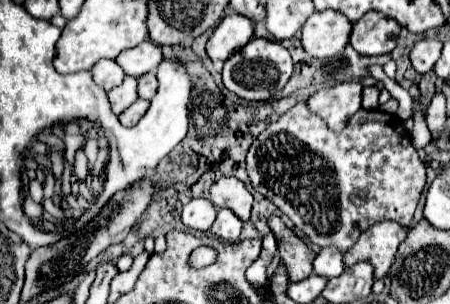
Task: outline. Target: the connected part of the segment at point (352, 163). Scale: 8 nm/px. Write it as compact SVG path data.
M305 103L291 107L251 143L247 153L247 175L255 191L279 207L315 245L337 247L343 253L353 247L367 227L379 221L393 219L401 225L409 225L425 187L425 163L419 159L417 149L411 145L411 135L397 115L379 109L359 109L345 131L333 133L325 127L323 119L309 115Z

